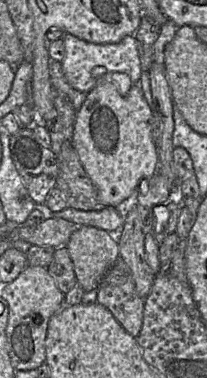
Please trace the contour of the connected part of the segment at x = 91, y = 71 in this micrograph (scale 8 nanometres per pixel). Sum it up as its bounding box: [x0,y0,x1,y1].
[61,33,143,93]

